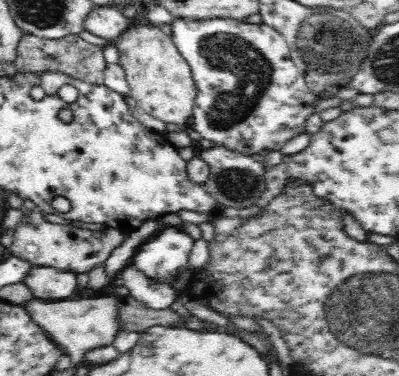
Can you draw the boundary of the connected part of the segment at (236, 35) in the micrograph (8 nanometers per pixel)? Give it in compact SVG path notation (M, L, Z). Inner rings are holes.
M178 18L171 24L171 30L172 40L188 61L198 85L194 118L189 126L202 138L252 156L264 149L281 150L288 140L305 132L306 119L314 113L317 99L309 90L305 75L294 66L287 41L276 29L264 22L250 24L234 18L198 21Z

